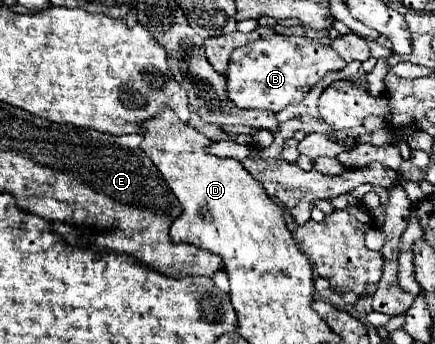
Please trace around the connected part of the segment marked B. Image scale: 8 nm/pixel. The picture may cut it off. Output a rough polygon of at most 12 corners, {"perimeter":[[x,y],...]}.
{"perimeter":[[307,37],[253,41],[229,59],[229,99],[283,111],[341,57]]}

